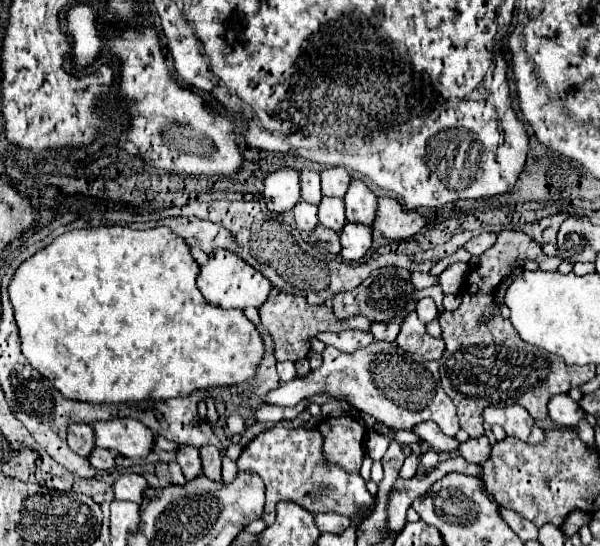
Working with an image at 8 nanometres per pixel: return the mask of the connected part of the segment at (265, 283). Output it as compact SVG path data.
M220 249L220 251L214 251L210 255L208 263L200 267L198 289L202 291L204 299L214 307L220 307L220 309L246 309L248 305L250 307L260 307L264 303L264 299L268 299L268 293L270 293L272 285L260 271L256 271L254 267L244 263L238 255Z

